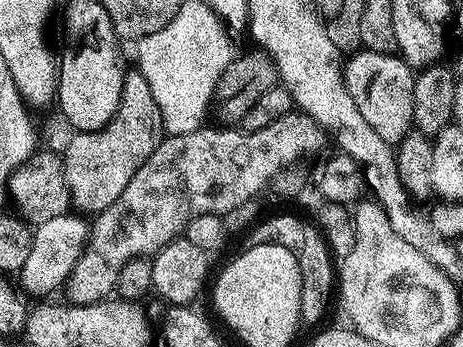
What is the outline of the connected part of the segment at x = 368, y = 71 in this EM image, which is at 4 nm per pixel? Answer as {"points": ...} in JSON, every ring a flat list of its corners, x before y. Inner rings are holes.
{"points":[[359,50,349,57,344,64,344,79,348,94,352,94,352,102,356,102,356,110,364,114,368,126,384,138,384,142,397,146,414,128,414,77,415,69,411,68,401,55,380,54]]}

